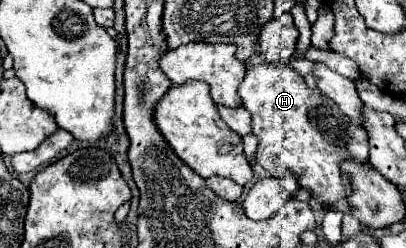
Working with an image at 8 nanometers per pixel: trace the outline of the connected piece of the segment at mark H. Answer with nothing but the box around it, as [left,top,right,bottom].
[238,63,368,205]

